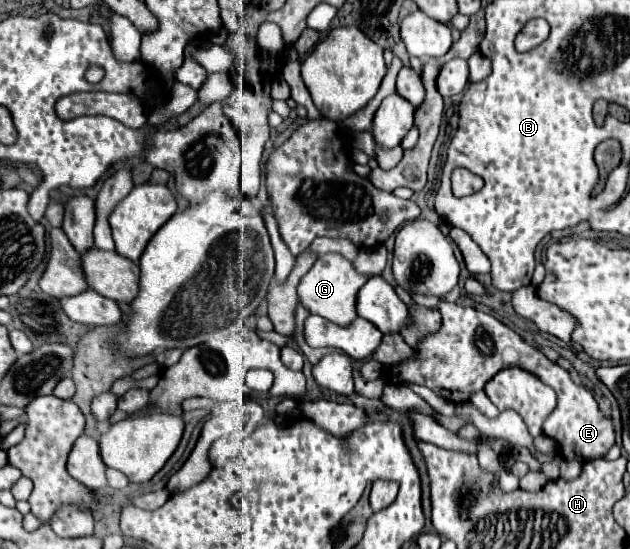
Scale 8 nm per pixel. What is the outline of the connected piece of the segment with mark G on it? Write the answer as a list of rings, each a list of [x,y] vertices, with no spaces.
[[[328,253],[316,259],[312,269],[300,279],[296,291],[302,307],[308,309],[312,315],[320,315],[336,325],[348,325],[352,319],[356,319],[354,297],[358,293],[358,287],[362,287],[362,283],[366,283],[366,279],[362,279],[362,275],[354,271],[348,259],[342,259],[342,255]]]

